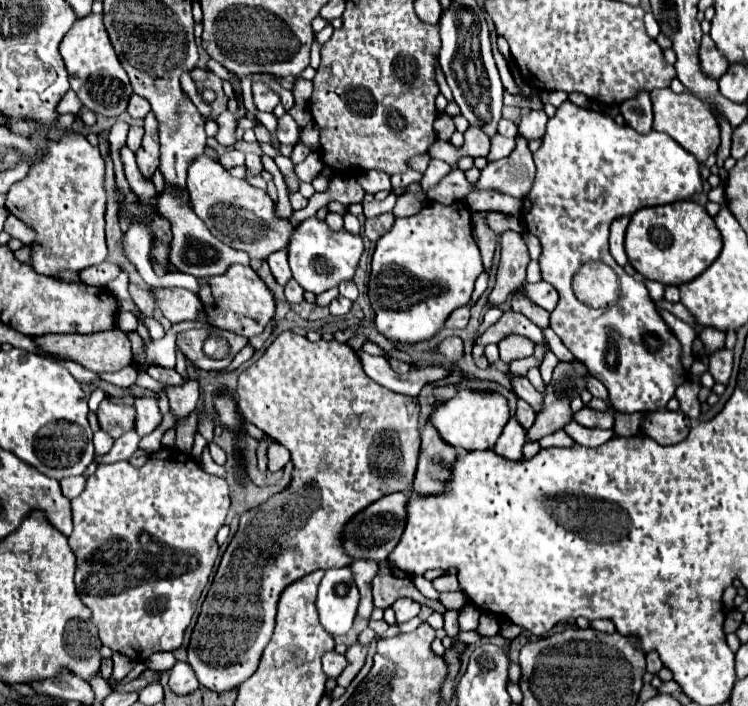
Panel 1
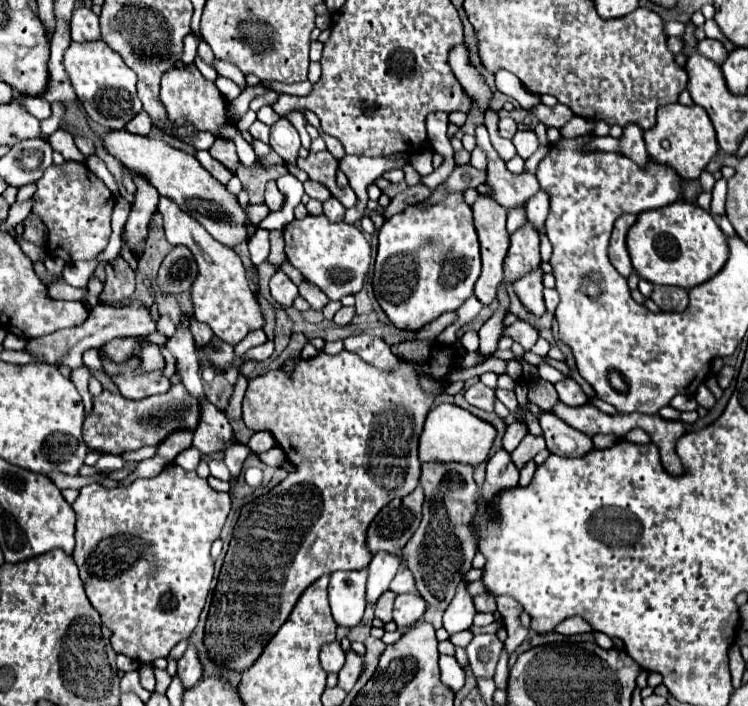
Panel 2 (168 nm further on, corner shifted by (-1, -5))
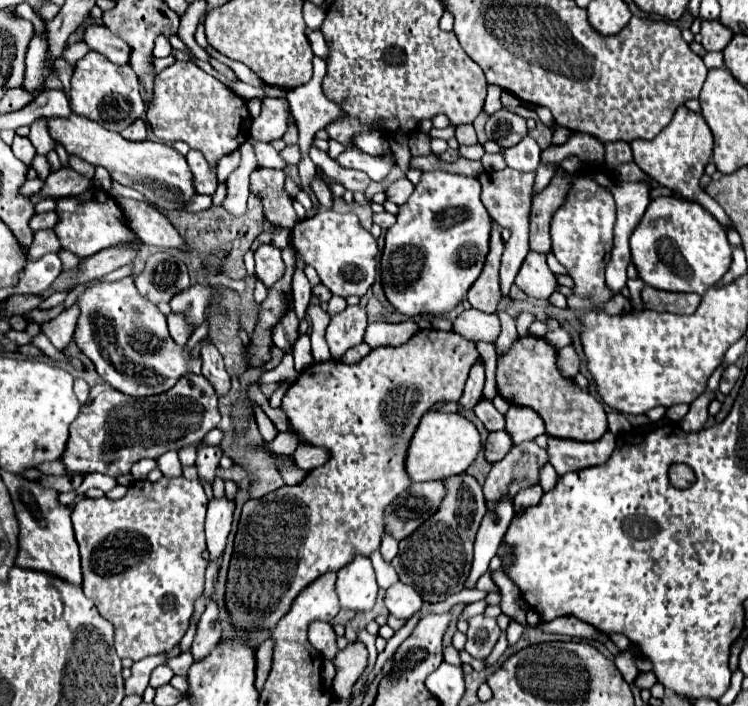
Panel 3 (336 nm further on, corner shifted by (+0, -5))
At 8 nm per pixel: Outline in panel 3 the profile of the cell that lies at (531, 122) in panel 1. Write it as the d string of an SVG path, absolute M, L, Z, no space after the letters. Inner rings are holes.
M526 135L518 145L504 149L504 157L508 167L516 171L534 171L540 161L540 147L530 135Z

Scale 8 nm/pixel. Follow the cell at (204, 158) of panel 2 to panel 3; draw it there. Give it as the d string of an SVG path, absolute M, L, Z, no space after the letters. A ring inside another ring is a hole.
M190 149L186 159L188 159L188 165L190 165L192 175L194 175L196 191L212 195L216 191L216 187L218 187L218 173L216 173L216 169L196 149Z

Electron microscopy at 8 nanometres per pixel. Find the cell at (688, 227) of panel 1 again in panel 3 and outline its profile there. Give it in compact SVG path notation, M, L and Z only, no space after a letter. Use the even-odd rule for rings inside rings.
M682 197L652 199L630 237L630 249L640 279L650 287L674 293L702 295L722 279L732 261L724 227L698 203Z

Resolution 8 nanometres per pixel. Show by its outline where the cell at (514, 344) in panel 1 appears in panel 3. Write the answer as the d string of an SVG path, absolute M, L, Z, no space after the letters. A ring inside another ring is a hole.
M558 327L556 331L550 331L550 333L546 333L544 337L542 337L548 345L552 345L556 351L560 351L562 347L566 347L568 343L570 343L570 335L562 329L562 327Z

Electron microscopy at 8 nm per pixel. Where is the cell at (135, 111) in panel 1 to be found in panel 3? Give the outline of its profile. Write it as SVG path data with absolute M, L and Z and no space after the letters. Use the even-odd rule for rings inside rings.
M136 119L132 125L128 125L122 131L122 137L130 139L130 141L144 141L146 135L148 135L148 125L146 125L144 119Z

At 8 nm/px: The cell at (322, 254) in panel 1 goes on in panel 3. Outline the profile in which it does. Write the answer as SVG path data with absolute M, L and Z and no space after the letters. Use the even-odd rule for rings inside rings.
M322 209L314 217L306 217L292 227L292 249L306 263L312 265L332 295L362 297L376 277L376 255L378 243L366 231L358 217L352 213L336 213L332 209Z

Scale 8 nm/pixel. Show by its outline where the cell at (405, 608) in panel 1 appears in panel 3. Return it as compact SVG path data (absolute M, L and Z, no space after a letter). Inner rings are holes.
M396 583L386 589L384 603L388 611L398 619L410 619L422 607L422 597L408 585Z

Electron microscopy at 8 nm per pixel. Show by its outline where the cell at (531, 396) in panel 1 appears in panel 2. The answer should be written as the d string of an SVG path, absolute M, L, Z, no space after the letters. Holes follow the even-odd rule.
M543 413L539 417L539 425L543 427L547 449L553 455L583 457L589 451L593 451L593 439L589 435L569 427L565 421L555 417L553 413Z

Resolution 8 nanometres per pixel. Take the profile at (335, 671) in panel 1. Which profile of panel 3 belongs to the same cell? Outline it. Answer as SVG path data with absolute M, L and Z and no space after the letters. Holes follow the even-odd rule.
M312 623L312 627L308 629L308 639L310 643L328 659L332 661L338 653L338 645L336 645L336 633L332 629L332 625L328 623Z

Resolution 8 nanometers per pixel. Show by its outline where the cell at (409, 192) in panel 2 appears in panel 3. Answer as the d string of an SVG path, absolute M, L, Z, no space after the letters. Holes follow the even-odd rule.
M388 211L374 213L374 223L376 223L376 225L380 225L380 227L386 231L388 227L392 227L392 225L396 223L396 215L392 215L392 213L388 213Z

